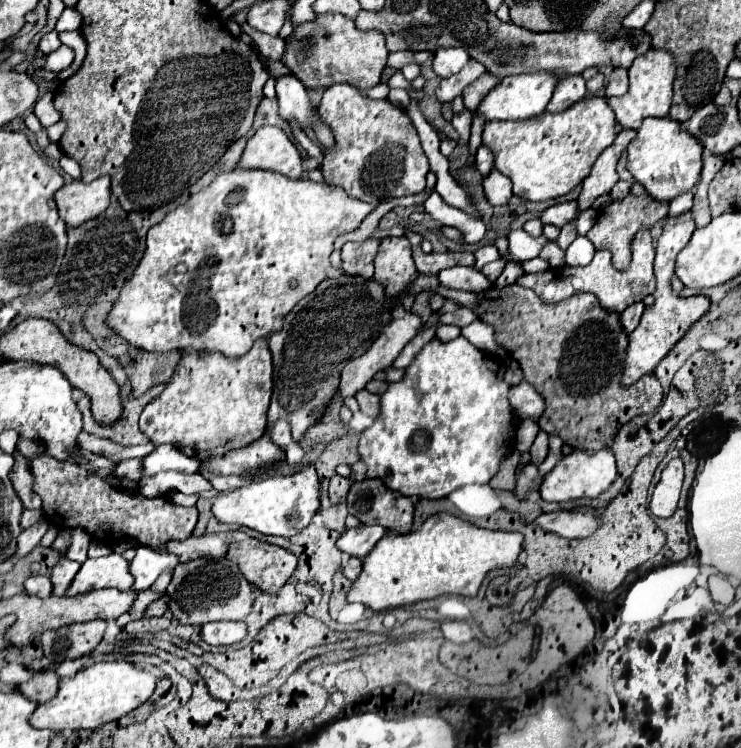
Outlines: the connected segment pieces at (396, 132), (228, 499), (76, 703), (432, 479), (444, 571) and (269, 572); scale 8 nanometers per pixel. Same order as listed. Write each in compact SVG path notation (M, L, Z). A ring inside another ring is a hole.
M334 84L326 88L318 116L334 134L334 146L322 150L324 184L342 188L348 196L372 206L424 190L430 170L428 158L420 146L416 128L400 106L388 100L366 98L348 84Z
M316 466L300 468L294 474L276 474L254 478L246 486L220 494L212 506L214 516L224 524L246 526L262 534L294 536L306 528L320 508L320 478Z
M96 662L88 668L78 670L72 678L60 678L58 694L50 702L38 704L38 708L30 716L30 724L34 728L48 728L52 732L60 732L64 728L98 728L136 710L152 696L154 688L156 678L144 670L134 668L130 662Z
M464 336L446 344L434 338L426 344L406 368L406 376L382 394L382 412L360 438L358 452L368 466L368 478L380 478L392 490L418 498L446 498L462 486L488 484L498 472L502 456L514 448L516 426L506 398L510 386L504 382L504 372L506 364L492 360Z
M434 514L426 518L426 522L408 534L386 532L374 550L362 560L362 572L352 582L348 590L348 602L362 602L364 606L380 612L388 608L398 608L406 604L414 604L418 600L430 600L442 594L460 594L460 596L474 596L484 580L484 576L498 566L512 566L518 560L522 550L524 536L520 532L502 532L502 530L486 530L478 528L466 520L460 520L452 514Z
M234 530L234 532L228 532L226 534L226 544L228 544L228 558L238 564L238 568L242 570L242 574L254 584L258 586L262 592L268 592L268 594L274 594L278 592L286 580L292 576L292 572L296 570L296 564L298 560L294 558L294 554L290 554L288 550L280 548L280 546L274 546L274 544L266 544L266 542L260 542L256 538L250 538L246 532L242 530Z

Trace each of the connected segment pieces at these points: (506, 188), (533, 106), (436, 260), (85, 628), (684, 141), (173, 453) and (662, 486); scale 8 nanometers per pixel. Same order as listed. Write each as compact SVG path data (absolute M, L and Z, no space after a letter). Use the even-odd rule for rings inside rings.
M496 168L488 176L484 176L484 194L492 206L502 206L508 204L512 198L512 180L504 174L500 174Z
M548 72L506 76L480 100L480 104L476 108L476 114L484 116L488 122L492 122L492 120L526 120L526 118L534 118L534 116L544 112L546 104L550 102L550 96L554 92L556 82L558 82L558 76L548 74Z
M404 230L404 236L412 244L412 258L416 262L418 272L438 274L442 268L450 268L450 266L456 266L456 264L474 266L474 254L472 252L432 252L432 254L424 254L420 250L420 244L418 244L418 234Z
M82 622L62 626L58 630L46 630L42 634L44 654L52 662L74 660L78 656L90 654L102 640L106 622Z
M668 116L646 118L638 130L638 138L628 146L628 170L636 182L656 200L670 202L672 198L688 192L702 172L702 144L686 130L686 126Z
M160 444L156 446L156 450L152 454L148 454L144 458L144 476L148 474L156 474L160 470L186 470L186 472L198 472L200 462L196 458L186 458L186 454L182 454L180 450L176 450L176 446L170 444Z
M674 458L664 468L660 482L654 488L652 500L650 500L650 512L658 518L670 518L678 506L680 488L684 480L684 464L680 458Z

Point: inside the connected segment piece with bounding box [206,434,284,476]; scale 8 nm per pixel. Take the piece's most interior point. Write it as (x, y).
(262, 452)

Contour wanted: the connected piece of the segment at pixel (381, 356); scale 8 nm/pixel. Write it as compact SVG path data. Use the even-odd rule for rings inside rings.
M408 312L404 318L394 318L390 324L386 324L384 330L382 330L382 334L376 338L376 342L370 346L370 350L368 350L364 356L356 358L356 360L352 360L348 366L344 366L342 376L340 376L340 384L338 384L338 388L336 388L336 392L334 392L332 398L342 398L342 400L346 400L346 398L356 396L360 390L364 390L366 384L374 378L376 372L386 370L386 368L392 366L394 358L396 358L396 356L402 352L402 348L414 338L414 334L416 334L418 328L420 328L420 318L414 316L414 314L410 314L410 312Z

